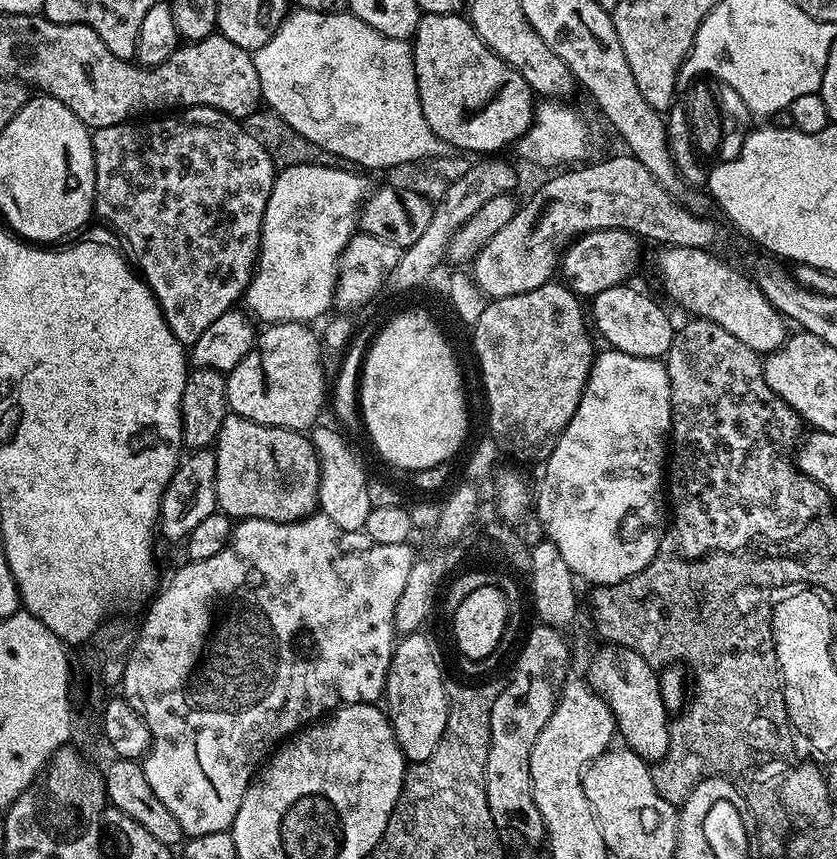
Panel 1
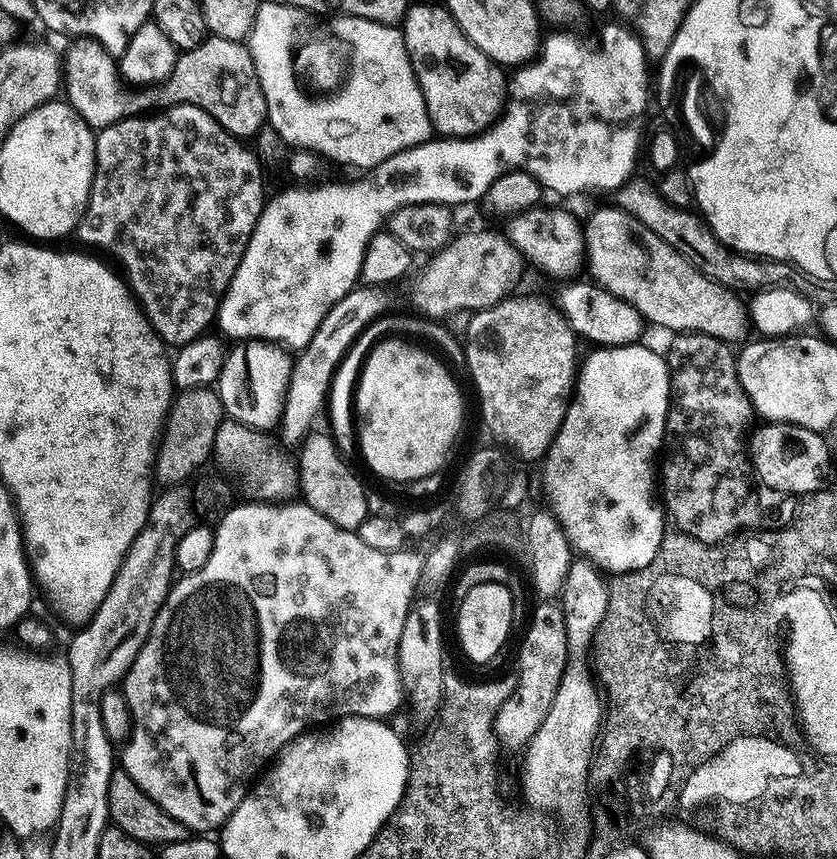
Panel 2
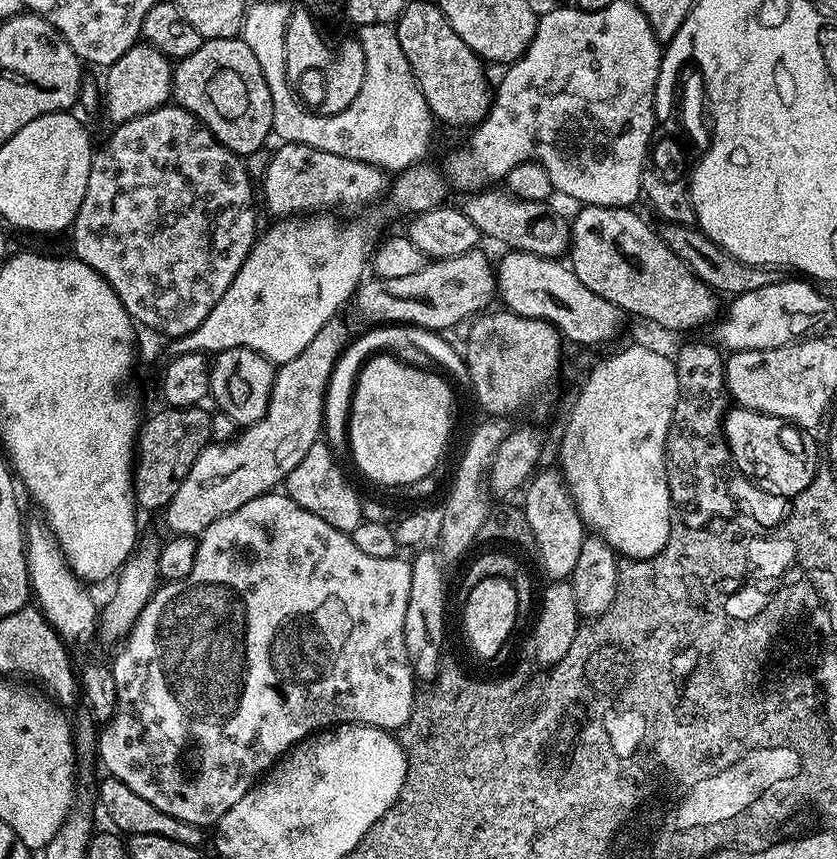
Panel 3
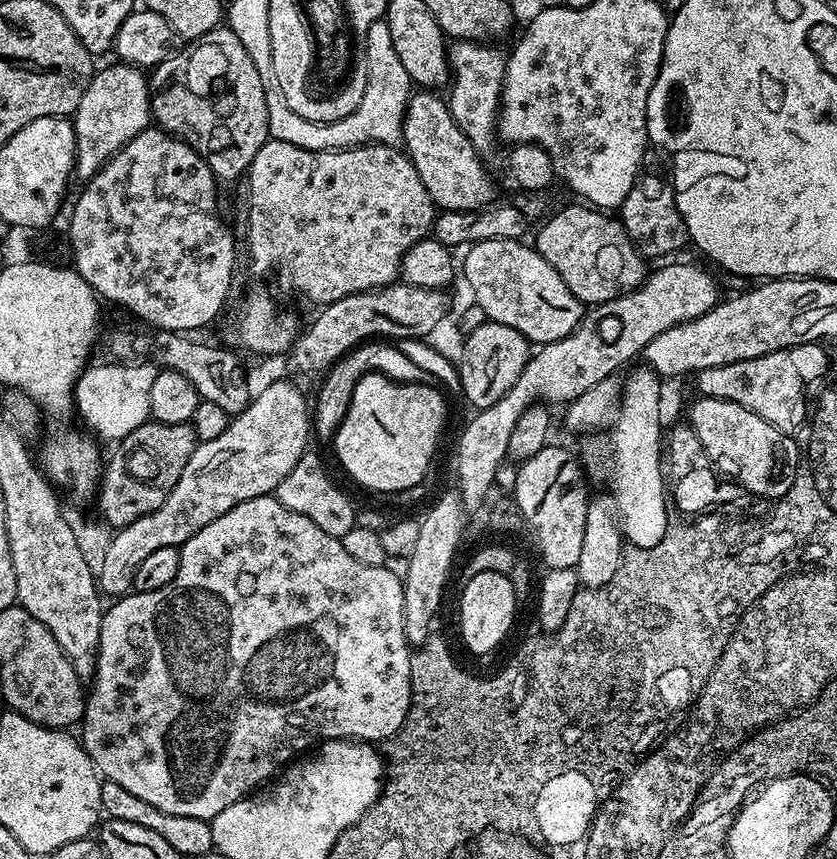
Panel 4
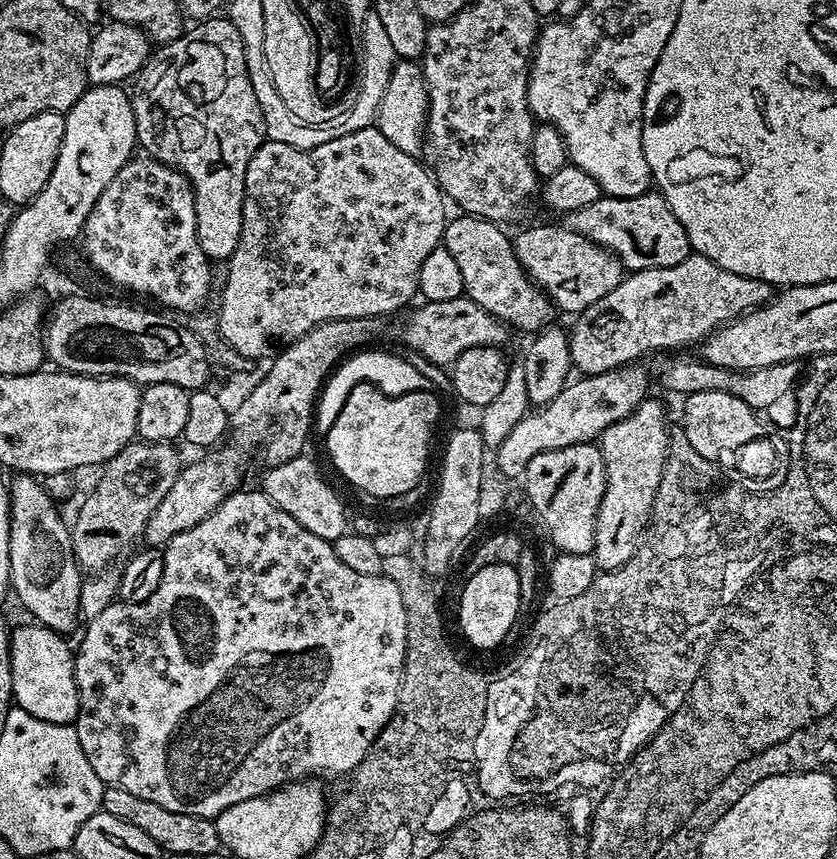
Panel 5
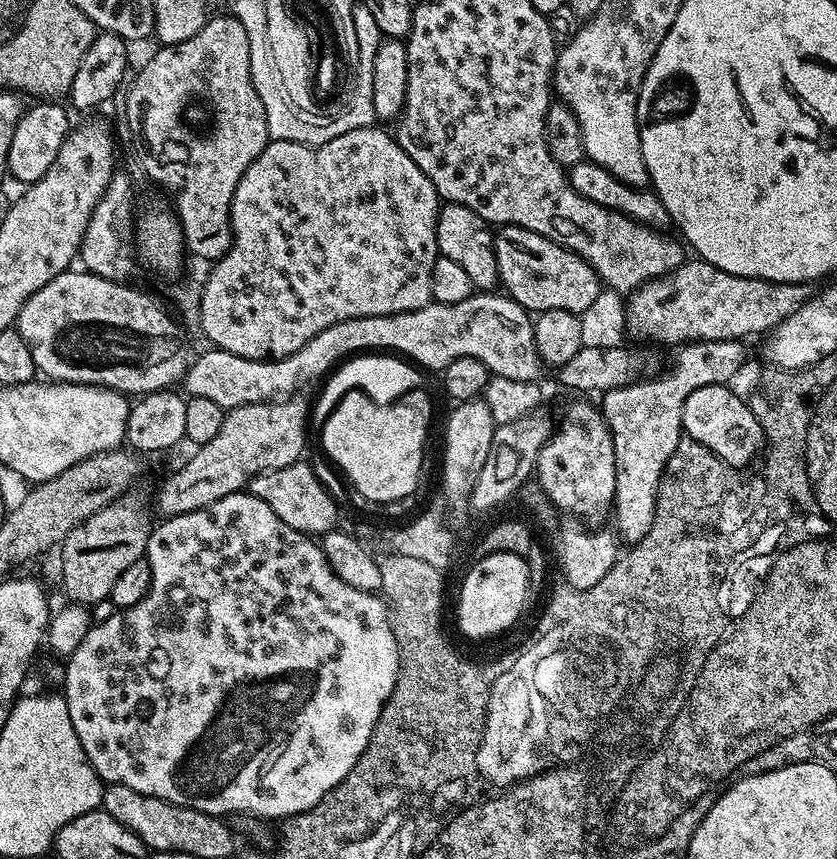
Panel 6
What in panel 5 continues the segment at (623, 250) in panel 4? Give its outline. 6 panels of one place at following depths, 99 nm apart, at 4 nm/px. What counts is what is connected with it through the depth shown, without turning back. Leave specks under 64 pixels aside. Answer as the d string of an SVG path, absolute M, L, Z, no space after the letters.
M536 224L514 236L514 255L532 277L532 283L545 293L562 313L585 312L594 302L604 300L622 278L622 265L615 252L560 224Z

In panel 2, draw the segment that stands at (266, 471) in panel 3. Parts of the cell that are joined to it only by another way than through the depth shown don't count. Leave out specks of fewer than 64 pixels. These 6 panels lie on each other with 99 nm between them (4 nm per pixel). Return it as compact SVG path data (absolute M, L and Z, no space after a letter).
M357 286L351 292L347 292L328 311L326 318L322 318L322 322L318 326L318 330L314 330L310 342L295 357L292 365L292 378L288 383L286 415L282 420L285 441L300 440L307 434L312 419L319 414L320 407L322 407L321 412L325 407L333 376L341 364L341 360L359 338L363 329L367 328L377 317L381 317L389 311L388 296L384 291L385 289L380 286Z

